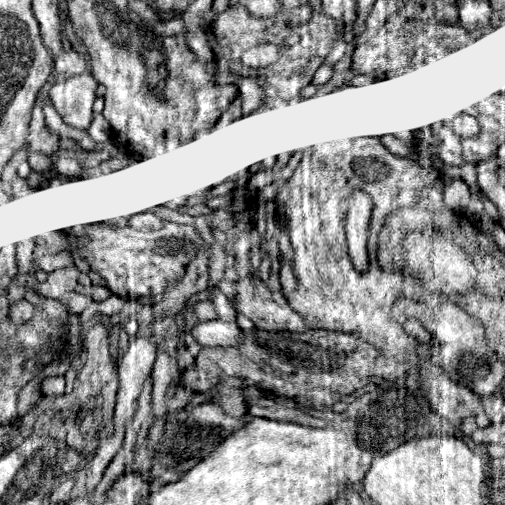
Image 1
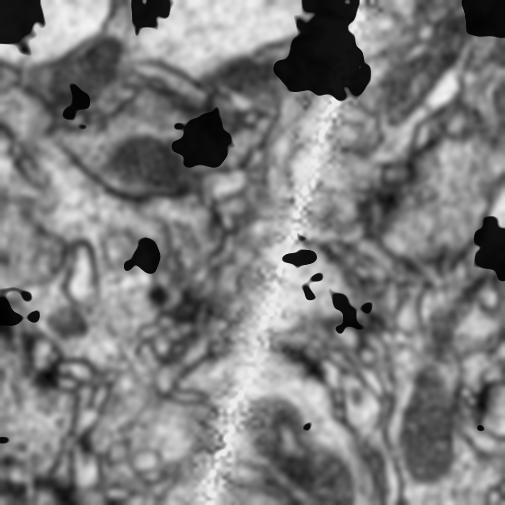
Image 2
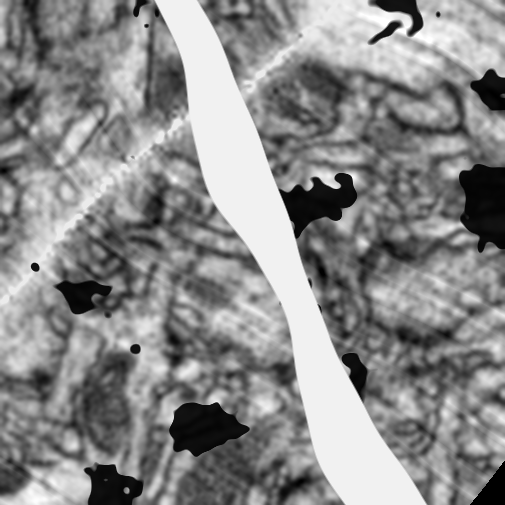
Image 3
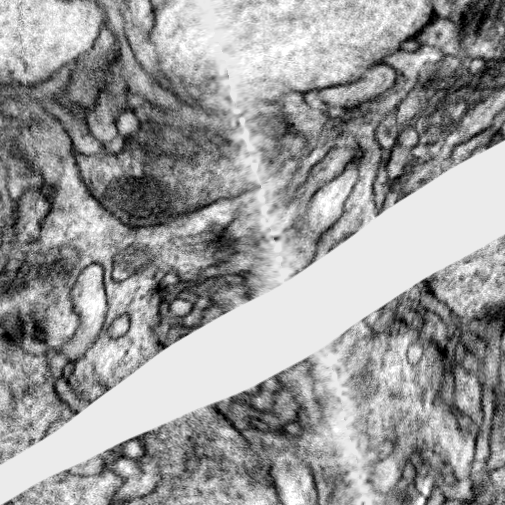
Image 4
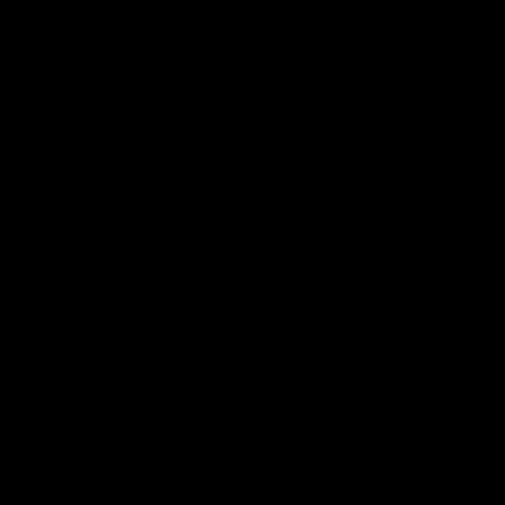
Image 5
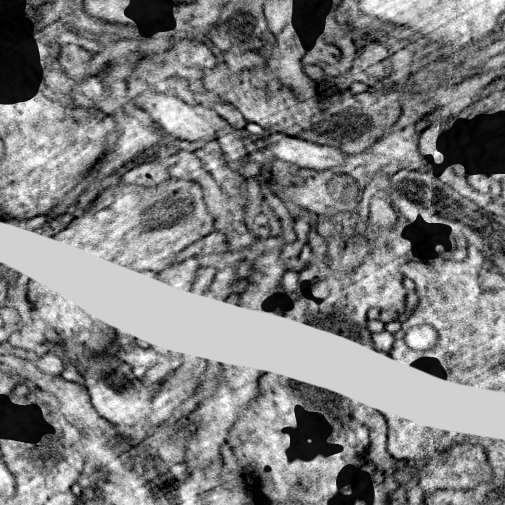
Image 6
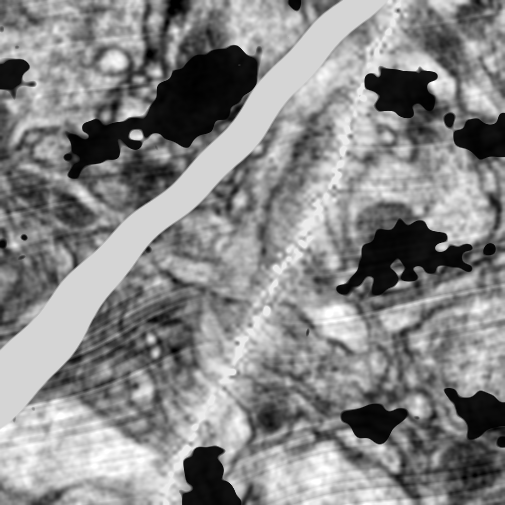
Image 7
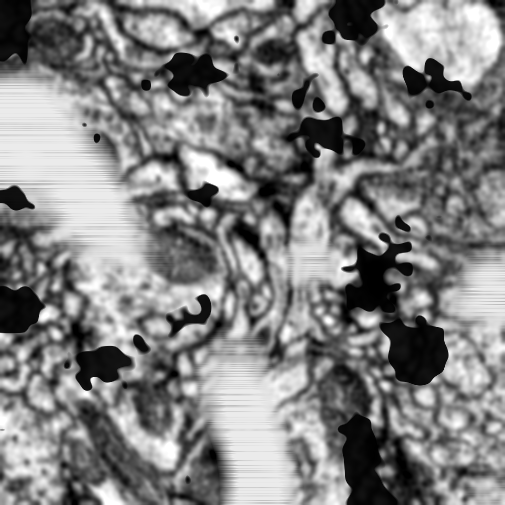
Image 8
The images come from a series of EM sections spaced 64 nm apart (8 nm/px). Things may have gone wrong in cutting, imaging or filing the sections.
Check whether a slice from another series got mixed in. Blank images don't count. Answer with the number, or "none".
none

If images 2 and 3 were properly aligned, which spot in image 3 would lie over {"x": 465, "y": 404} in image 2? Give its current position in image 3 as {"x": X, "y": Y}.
{"x": 272, "y": 481}

